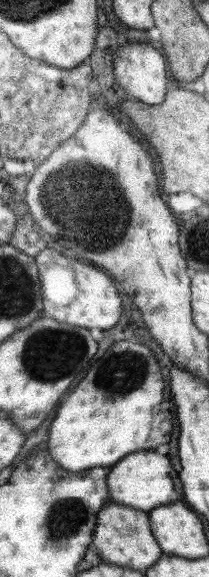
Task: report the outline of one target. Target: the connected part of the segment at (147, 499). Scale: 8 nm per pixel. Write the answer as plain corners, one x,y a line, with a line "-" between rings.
138,450
126,454
121,461
110,467
106,483
113,503
121,503
148,513
155,507
179,502
179,498
184,498
184,494
179,494
181,482
175,480
178,474
175,462
171,462
167,455
159,454
159,450

